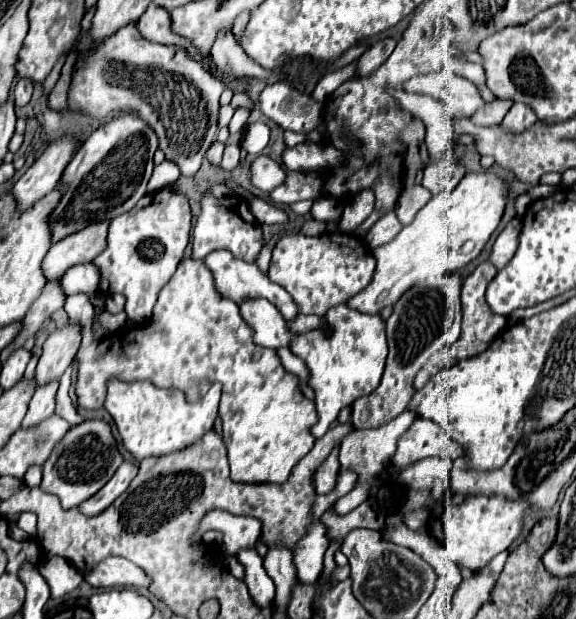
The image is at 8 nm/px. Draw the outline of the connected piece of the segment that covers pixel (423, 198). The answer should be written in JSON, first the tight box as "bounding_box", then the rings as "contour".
{"bounding_box":[394,184,431,227],"contour":[[[421,184],[402,189],[394,209],[399,223],[401,223],[403,227],[409,225],[409,223],[415,219],[417,211],[425,206],[430,198],[431,193]]]}

